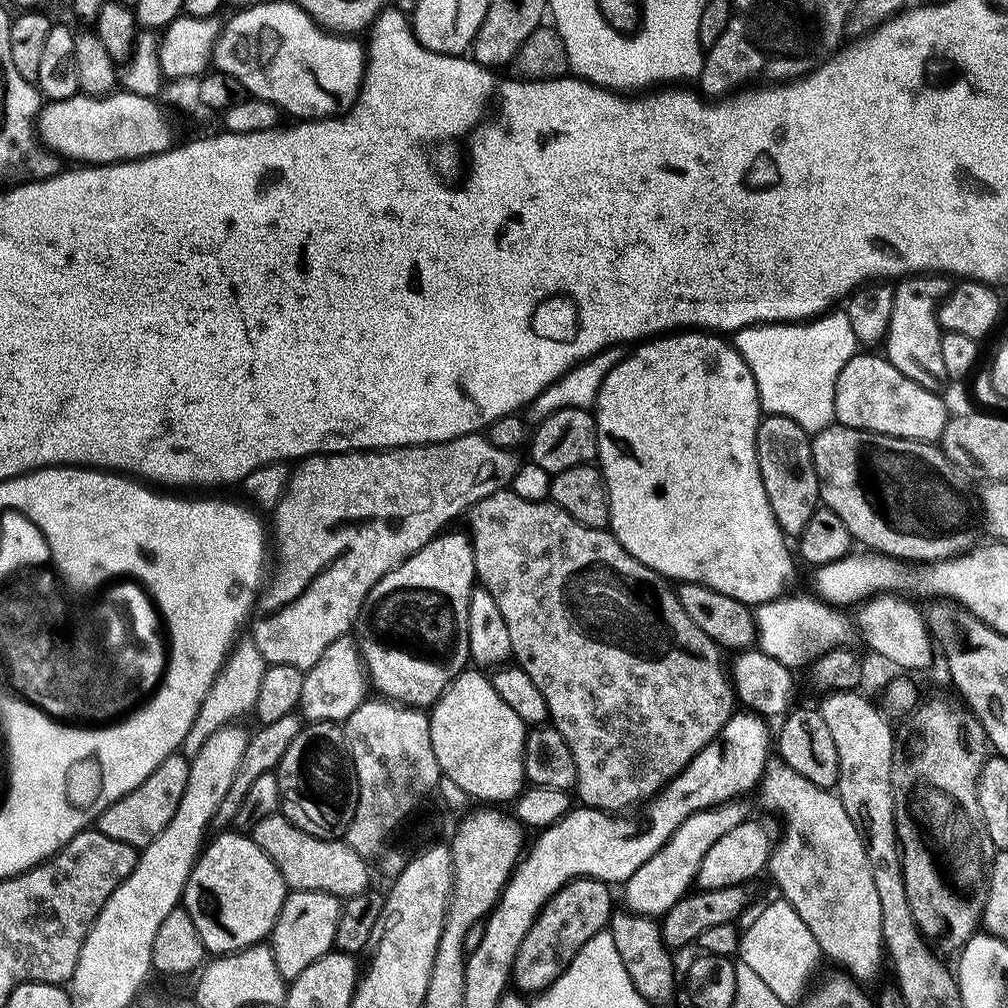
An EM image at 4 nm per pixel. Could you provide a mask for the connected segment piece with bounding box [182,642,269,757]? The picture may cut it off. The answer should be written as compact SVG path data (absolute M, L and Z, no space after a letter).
M251 642L237 643L233 653L228 657L228 663L220 671L220 676L214 682L194 726L190 726L190 734L185 738L182 748L189 757L196 756L218 734L218 730L235 725L243 716L251 717L256 711L258 694L262 694L262 678L268 669L268 663L262 658L258 646Z

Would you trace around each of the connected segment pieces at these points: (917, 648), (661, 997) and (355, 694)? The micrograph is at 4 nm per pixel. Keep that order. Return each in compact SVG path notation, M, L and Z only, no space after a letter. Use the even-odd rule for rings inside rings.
M881 594L865 603L859 609L860 624L858 620L858 632L864 635L864 640L884 660L889 660L896 668L905 668L908 672L924 672L932 664L932 652L934 653L934 641L932 630L923 611L919 612L908 600L900 600L896 594Z
M631 910L617 911L613 915L610 931L618 946L618 954L622 954L622 962L630 974L630 978L638 986L638 990L653 1006L668 1004L676 996L676 964L672 961L673 953L668 945L664 943L663 930L651 916L638 916Z
M347 635L338 639L334 646L330 646L330 650L326 650L326 654L322 654L322 662L306 673L299 707L305 721L314 724L344 724L367 701L366 692L369 692L370 684L359 641L353 638Z

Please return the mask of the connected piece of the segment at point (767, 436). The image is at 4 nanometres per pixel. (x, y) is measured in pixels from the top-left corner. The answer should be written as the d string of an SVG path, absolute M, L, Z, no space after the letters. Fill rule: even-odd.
M765 415L760 422L756 449L758 450L758 470L762 474L762 486L766 486L766 498L770 498L770 510L774 510L774 518L778 526L789 538L799 538L806 530L810 518L822 507L820 499L820 475L814 466L813 437L794 418Z

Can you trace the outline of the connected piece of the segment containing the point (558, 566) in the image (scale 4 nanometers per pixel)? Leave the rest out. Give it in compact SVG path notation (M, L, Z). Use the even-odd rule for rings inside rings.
M512 490L499 492L478 502L471 510L470 519L477 581L494 596L512 635L515 663L523 672L530 674L530 682L534 682L542 698L546 698L551 727L556 728L562 738L566 738L566 746L570 746L570 754L574 754L574 762L578 766L578 782L574 792L578 800L580 795L579 803L585 808L624 814L627 808L635 804L644 806L655 800L673 780L687 770L698 754L702 754L702 750L706 750L706 746L719 740L724 727L738 711L736 689L729 673L728 676L724 673L725 653L686 614L677 596L677 589L665 577L633 558L616 541L611 531L582 526L582 522L574 522L574 518L570 518L570 514L566 514L566 510L556 504L524 501Z

